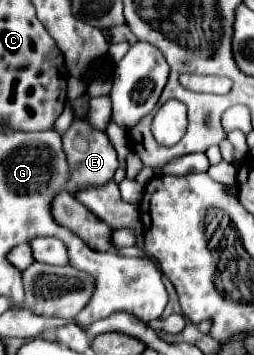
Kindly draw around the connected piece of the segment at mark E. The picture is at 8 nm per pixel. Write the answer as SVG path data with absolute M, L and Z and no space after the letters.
M78 119L70 125L70 129L62 135L62 149L66 153L66 161L70 165L70 181L66 183L66 191L72 193L78 189L78 185L106 185L106 181L112 181L116 169L118 169L118 159L112 143L108 141L108 135L102 131L94 131L86 119Z

